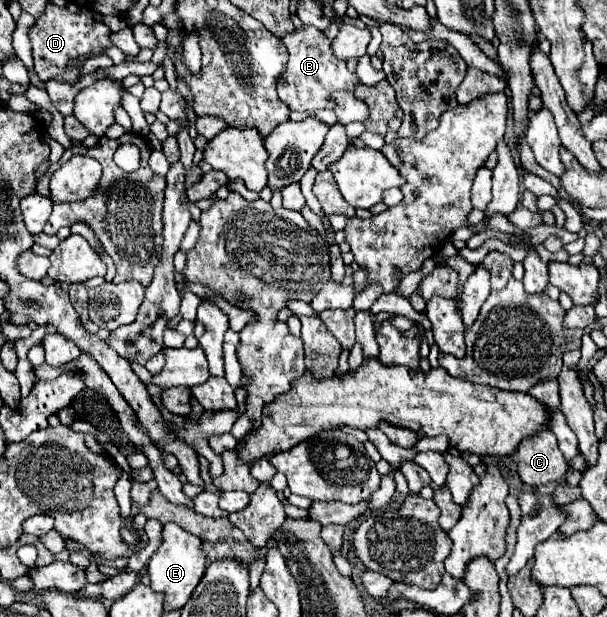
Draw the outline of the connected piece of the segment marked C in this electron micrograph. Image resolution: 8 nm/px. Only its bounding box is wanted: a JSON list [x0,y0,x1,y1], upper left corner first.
[515,431,569,487]

